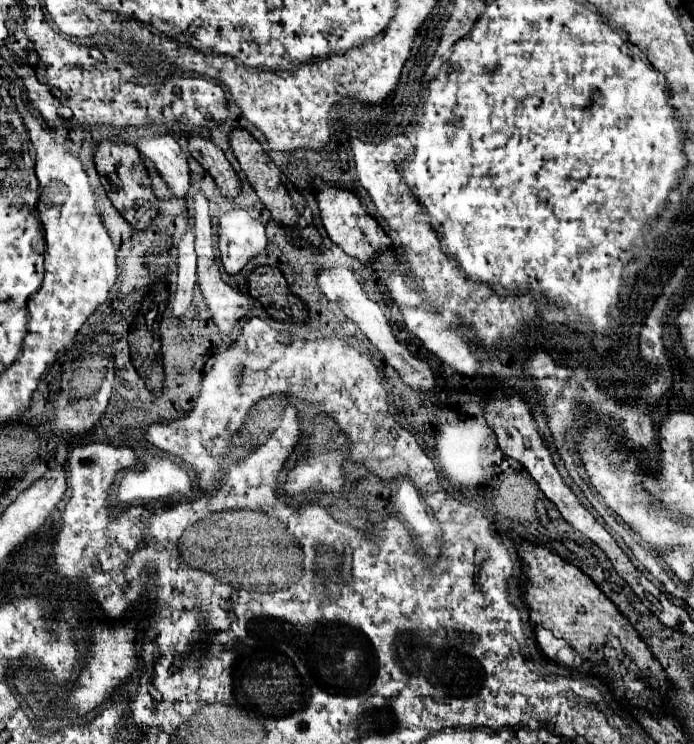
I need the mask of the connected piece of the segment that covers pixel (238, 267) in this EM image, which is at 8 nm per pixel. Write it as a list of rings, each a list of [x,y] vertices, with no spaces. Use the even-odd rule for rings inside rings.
[[[234,209],[220,217],[218,239],[222,265],[228,275],[240,273],[268,245],[264,225],[244,209]]]

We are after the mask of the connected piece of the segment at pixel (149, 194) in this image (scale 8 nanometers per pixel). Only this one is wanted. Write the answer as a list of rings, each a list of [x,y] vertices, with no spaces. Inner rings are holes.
[[[102,143],[96,151],[94,157],[98,175],[102,177],[102,185],[108,193],[108,199],[112,201],[112,205],[118,209],[118,213],[138,231],[144,231],[150,227],[152,219],[158,215],[158,205],[156,205],[156,195],[148,177],[148,171],[140,159],[140,153],[136,147],[130,145],[112,145],[112,143]],[[116,163],[120,163],[120,167],[116,167]]]

